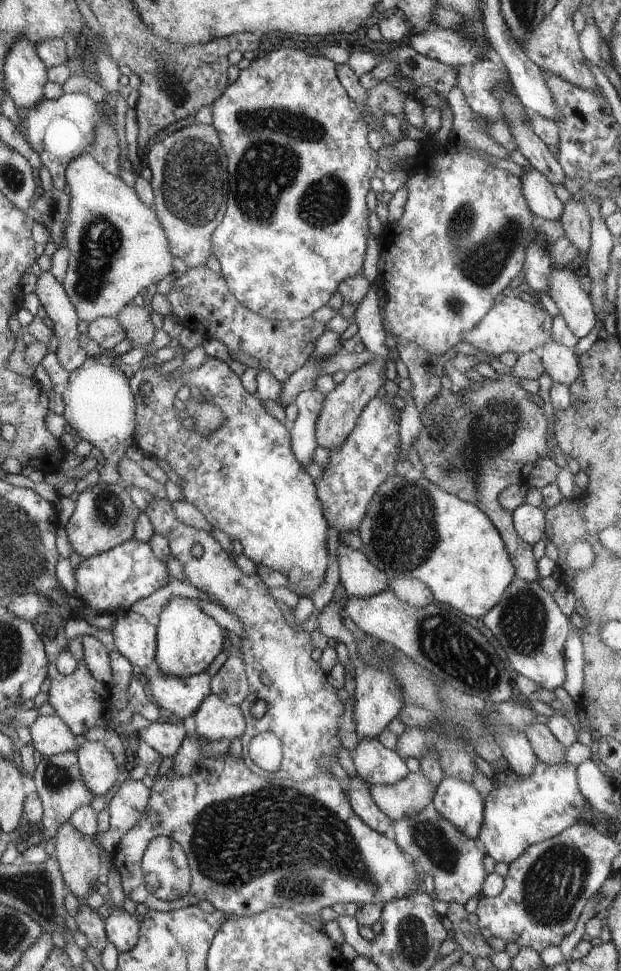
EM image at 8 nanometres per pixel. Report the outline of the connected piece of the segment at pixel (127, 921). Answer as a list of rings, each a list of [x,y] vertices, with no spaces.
[[[113,906],[110,916],[105,920],[105,933],[107,942],[112,942],[118,952],[123,953],[135,948],[142,925],[136,920],[137,914],[131,915],[123,908],[120,911],[115,909]]]

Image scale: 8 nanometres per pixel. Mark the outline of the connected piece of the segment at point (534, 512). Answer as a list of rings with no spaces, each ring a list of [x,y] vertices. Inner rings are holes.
[[[525,502],[511,513],[514,528],[524,542],[534,546],[540,538],[547,536],[545,512],[542,508],[533,507]]]

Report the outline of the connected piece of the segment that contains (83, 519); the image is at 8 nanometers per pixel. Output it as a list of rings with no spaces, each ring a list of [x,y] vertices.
[[[97,477],[96,483],[78,494],[75,511],[65,524],[70,546],[82,559],[114,549],[135,536],[136,518],[142,512],[131,499],[130,491],[118,483],[106,483]]]

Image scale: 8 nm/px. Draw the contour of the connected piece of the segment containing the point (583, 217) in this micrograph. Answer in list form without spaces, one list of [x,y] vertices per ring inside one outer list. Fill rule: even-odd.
[[[572,196],[564,203],[559,221],[565,236],[579,250],[579,266],[582,269],[585,256],[591,247],[591,216],[584,198],[575,200]]]

